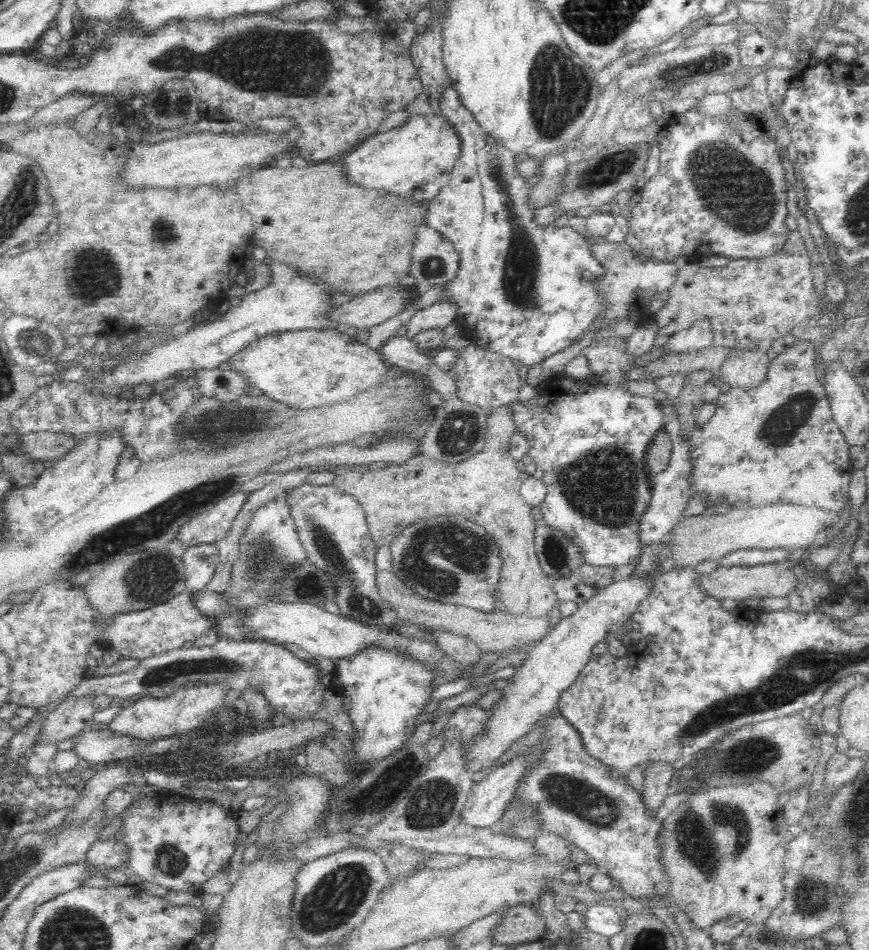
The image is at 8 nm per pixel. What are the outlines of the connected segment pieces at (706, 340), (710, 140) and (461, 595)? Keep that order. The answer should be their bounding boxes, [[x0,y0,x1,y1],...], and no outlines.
[[663,318,714,352],[623,106,793,262],[388,515,504,612]]

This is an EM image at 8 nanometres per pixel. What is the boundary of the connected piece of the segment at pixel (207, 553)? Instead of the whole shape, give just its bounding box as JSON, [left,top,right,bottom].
[181,543,219,591]

